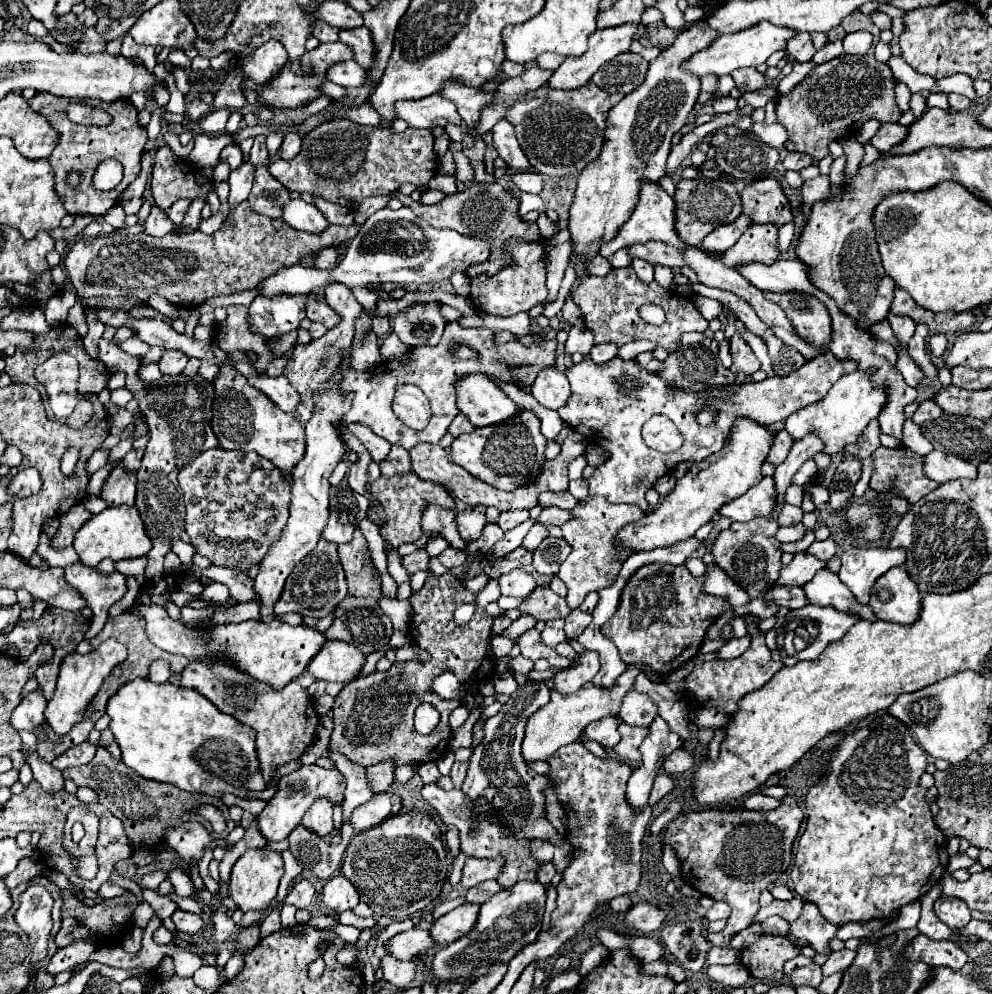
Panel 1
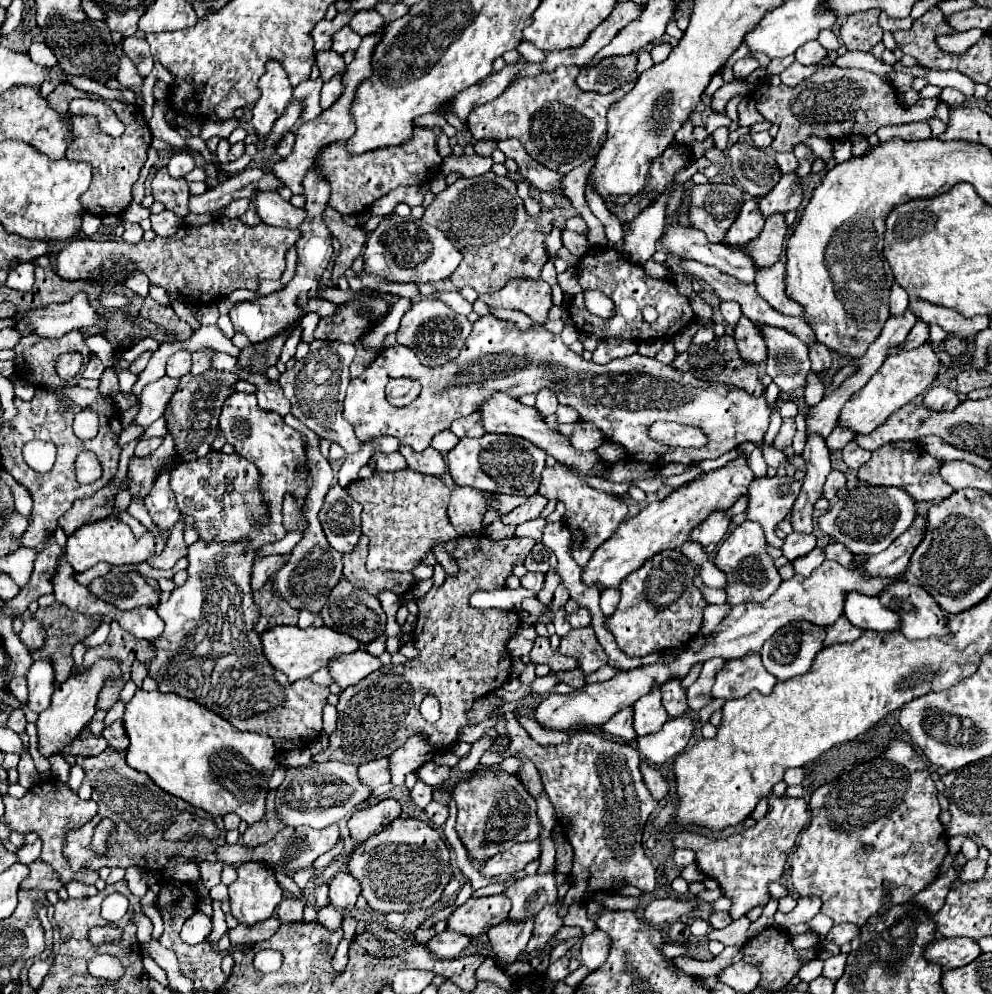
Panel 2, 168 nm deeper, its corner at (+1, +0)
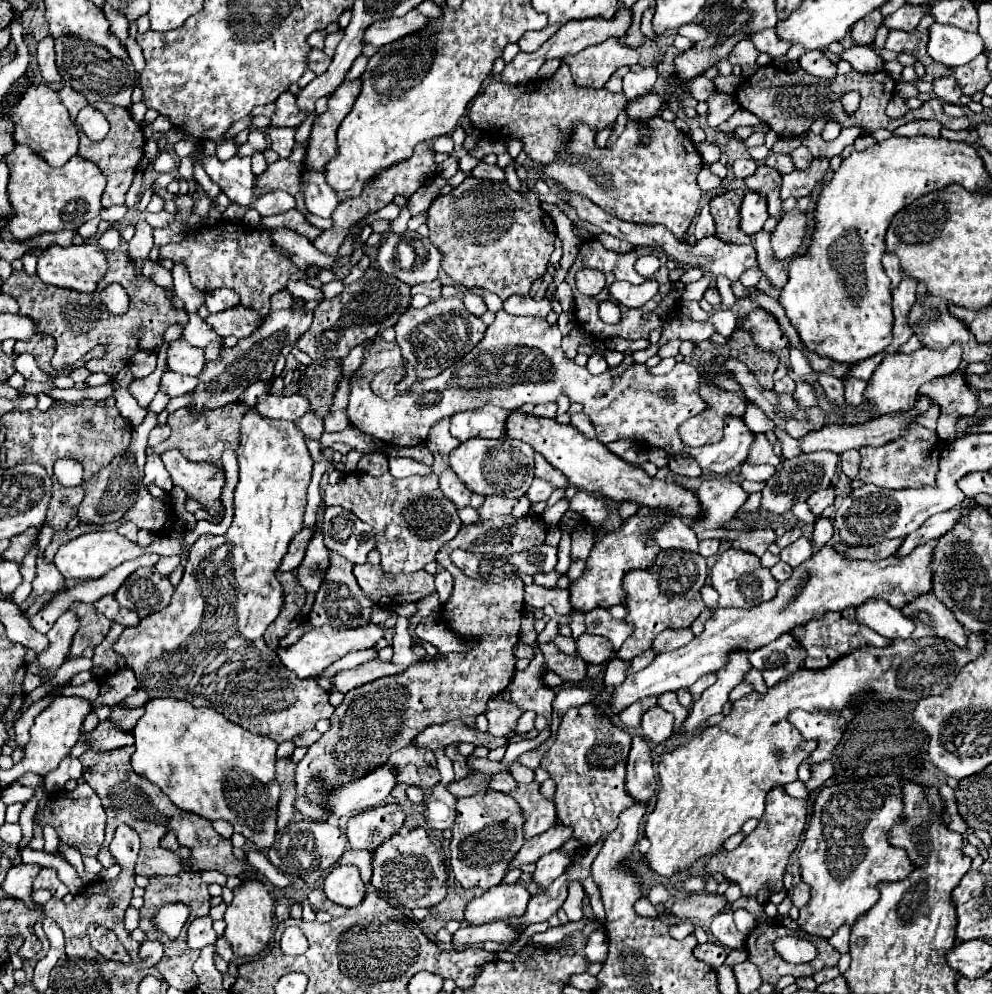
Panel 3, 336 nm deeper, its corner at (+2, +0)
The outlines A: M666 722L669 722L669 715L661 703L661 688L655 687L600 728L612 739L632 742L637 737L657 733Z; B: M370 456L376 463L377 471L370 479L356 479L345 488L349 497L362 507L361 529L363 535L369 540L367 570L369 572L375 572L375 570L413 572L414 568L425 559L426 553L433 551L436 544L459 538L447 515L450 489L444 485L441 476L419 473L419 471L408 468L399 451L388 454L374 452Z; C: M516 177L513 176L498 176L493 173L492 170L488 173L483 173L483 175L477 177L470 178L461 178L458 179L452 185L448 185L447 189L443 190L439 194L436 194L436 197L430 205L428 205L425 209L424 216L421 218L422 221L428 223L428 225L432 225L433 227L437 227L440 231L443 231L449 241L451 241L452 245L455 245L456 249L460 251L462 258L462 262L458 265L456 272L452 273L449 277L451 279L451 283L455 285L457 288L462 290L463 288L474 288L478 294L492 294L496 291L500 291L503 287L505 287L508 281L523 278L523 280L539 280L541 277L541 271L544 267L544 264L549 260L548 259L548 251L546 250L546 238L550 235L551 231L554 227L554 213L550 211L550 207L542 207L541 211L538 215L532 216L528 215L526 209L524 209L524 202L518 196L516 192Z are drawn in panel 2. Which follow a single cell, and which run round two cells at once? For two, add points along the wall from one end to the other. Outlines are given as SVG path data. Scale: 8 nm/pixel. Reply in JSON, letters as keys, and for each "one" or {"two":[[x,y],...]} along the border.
{"A":{"two":[[633,706],[632,723],[637,736]]},"B":{"two":[[407,468],[393,472],[376,471]]},"C":"one"}

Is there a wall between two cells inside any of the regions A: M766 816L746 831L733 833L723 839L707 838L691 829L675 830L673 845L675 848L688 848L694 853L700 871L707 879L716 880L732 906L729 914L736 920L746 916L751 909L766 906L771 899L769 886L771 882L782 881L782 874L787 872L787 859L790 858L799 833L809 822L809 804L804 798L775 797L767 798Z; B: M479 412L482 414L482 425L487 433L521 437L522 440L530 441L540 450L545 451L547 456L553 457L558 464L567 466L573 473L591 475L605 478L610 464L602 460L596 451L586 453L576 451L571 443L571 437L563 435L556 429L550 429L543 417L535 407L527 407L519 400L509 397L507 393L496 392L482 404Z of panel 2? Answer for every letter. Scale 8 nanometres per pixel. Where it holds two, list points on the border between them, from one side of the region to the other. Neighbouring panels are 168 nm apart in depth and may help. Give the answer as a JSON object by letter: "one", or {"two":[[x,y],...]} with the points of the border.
{"A":"one","B":"one"}

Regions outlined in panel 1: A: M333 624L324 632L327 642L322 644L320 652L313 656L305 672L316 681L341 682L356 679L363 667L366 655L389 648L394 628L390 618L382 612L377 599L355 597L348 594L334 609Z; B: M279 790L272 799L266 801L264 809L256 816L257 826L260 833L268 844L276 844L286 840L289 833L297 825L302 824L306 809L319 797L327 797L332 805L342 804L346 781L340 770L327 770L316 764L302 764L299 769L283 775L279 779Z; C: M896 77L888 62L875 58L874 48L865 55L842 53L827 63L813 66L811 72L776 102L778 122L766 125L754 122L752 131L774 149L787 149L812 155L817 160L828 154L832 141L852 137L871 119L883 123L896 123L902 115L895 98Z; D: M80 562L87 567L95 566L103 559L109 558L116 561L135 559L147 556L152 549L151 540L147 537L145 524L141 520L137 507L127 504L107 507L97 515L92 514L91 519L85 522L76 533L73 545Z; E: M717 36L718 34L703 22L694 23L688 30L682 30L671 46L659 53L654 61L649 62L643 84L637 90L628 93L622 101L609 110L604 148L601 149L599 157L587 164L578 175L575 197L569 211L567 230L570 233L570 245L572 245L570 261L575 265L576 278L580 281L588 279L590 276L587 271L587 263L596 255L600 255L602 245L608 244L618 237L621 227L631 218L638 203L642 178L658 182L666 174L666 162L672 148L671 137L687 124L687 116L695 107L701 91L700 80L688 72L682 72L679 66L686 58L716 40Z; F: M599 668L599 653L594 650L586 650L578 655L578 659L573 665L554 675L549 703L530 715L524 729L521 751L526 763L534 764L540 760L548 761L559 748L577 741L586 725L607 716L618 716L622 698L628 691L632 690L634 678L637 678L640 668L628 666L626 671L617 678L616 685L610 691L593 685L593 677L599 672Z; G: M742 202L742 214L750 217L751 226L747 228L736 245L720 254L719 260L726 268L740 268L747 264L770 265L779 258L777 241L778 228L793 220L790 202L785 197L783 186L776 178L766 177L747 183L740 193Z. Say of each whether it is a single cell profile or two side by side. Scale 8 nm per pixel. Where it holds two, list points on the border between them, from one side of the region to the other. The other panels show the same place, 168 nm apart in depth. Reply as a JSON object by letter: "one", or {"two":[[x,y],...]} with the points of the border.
{"A":{"two":[[328,640],[338,639],[349,642],[365,656]]},"B":"one","C":{"two":[[777,122],[782,124],[786,131],[786,147]]},"D":"one","E":"one","F":{"two":[[591,682],[583,684],[575,692],[568,695],[550,692]]},"G":{"two":[[752,224],[770,223],[777,228]]}}

